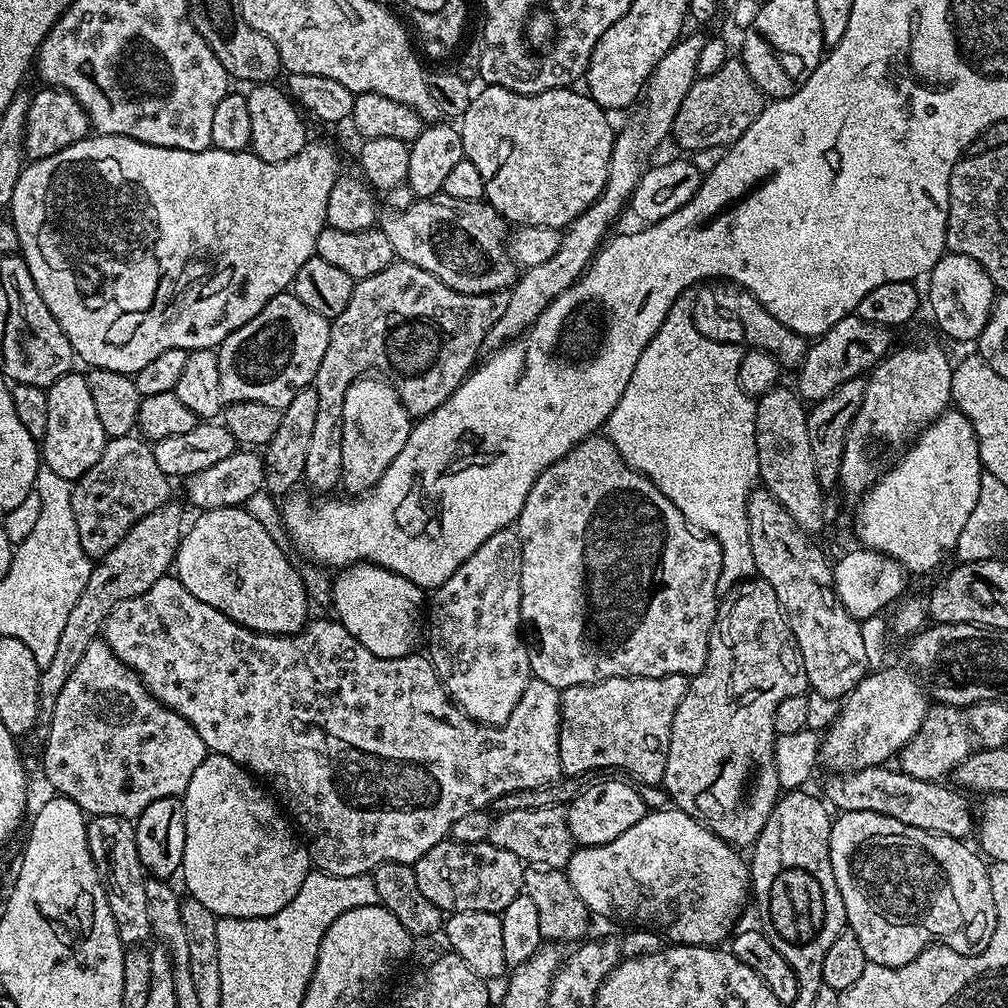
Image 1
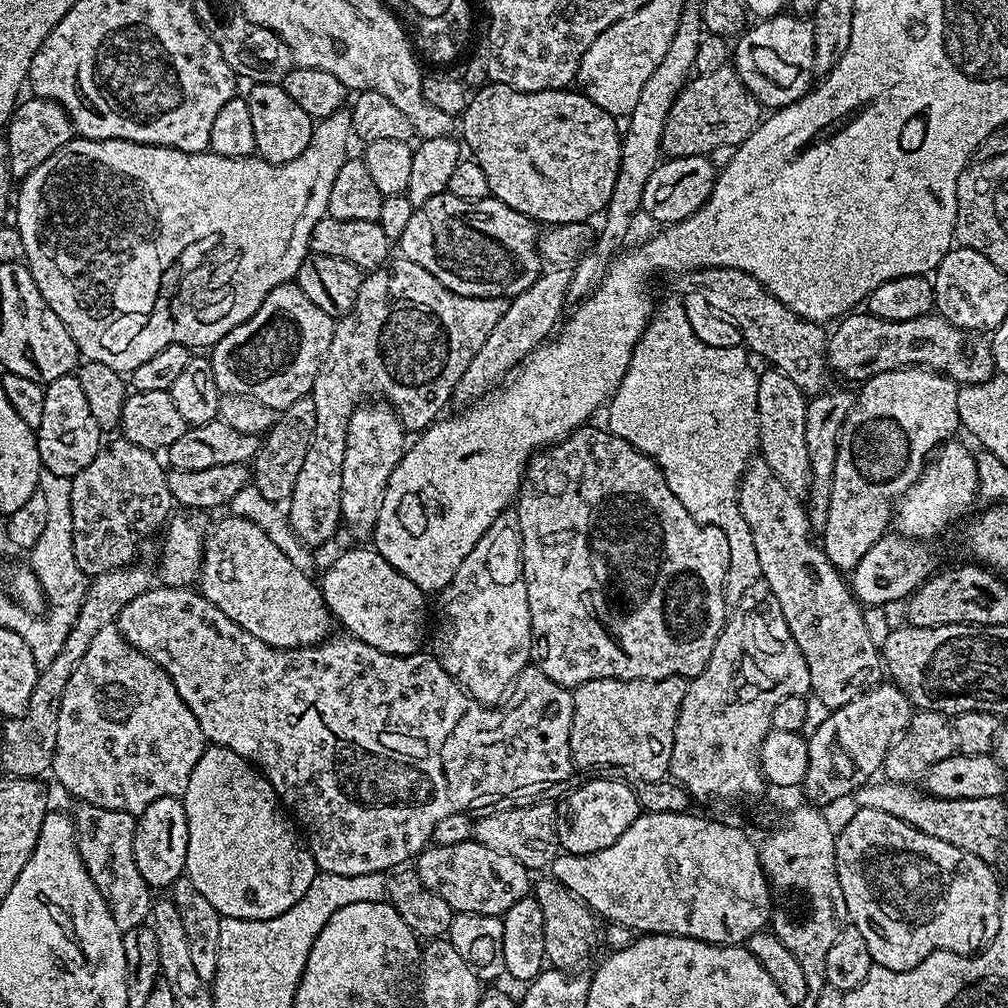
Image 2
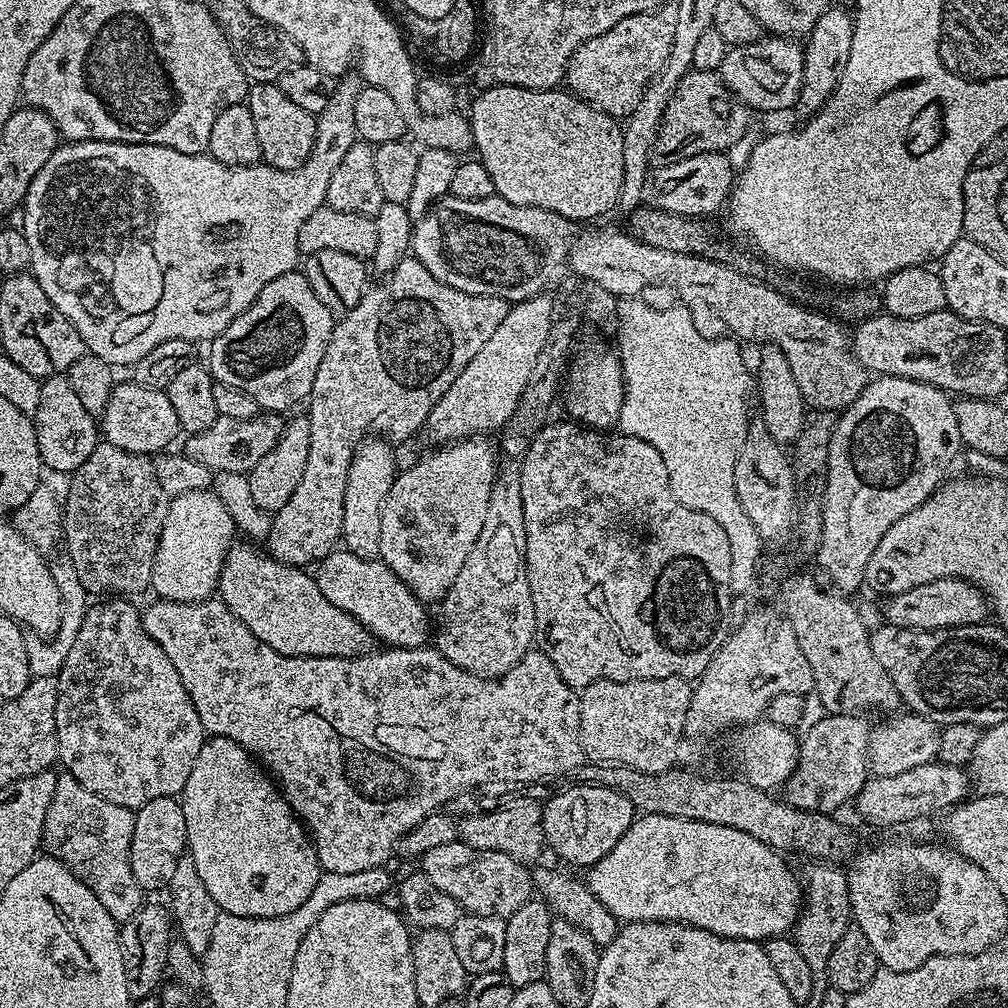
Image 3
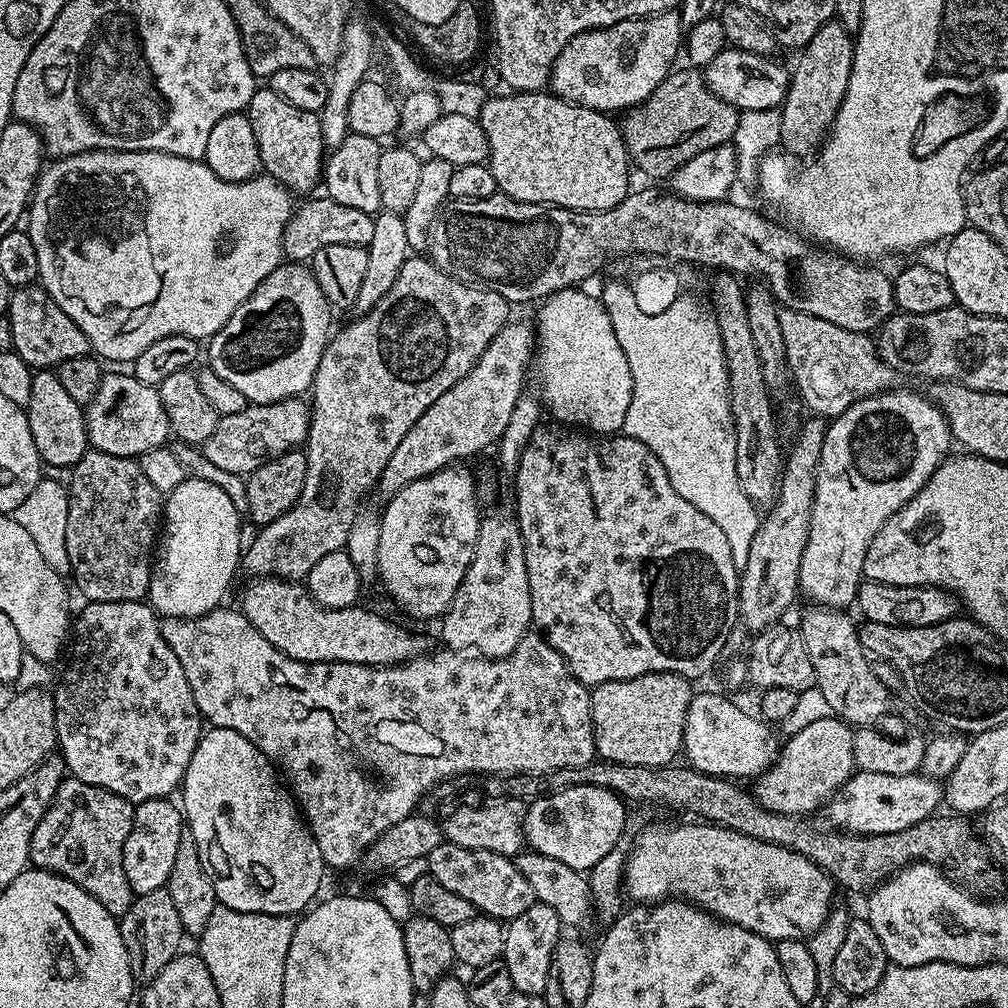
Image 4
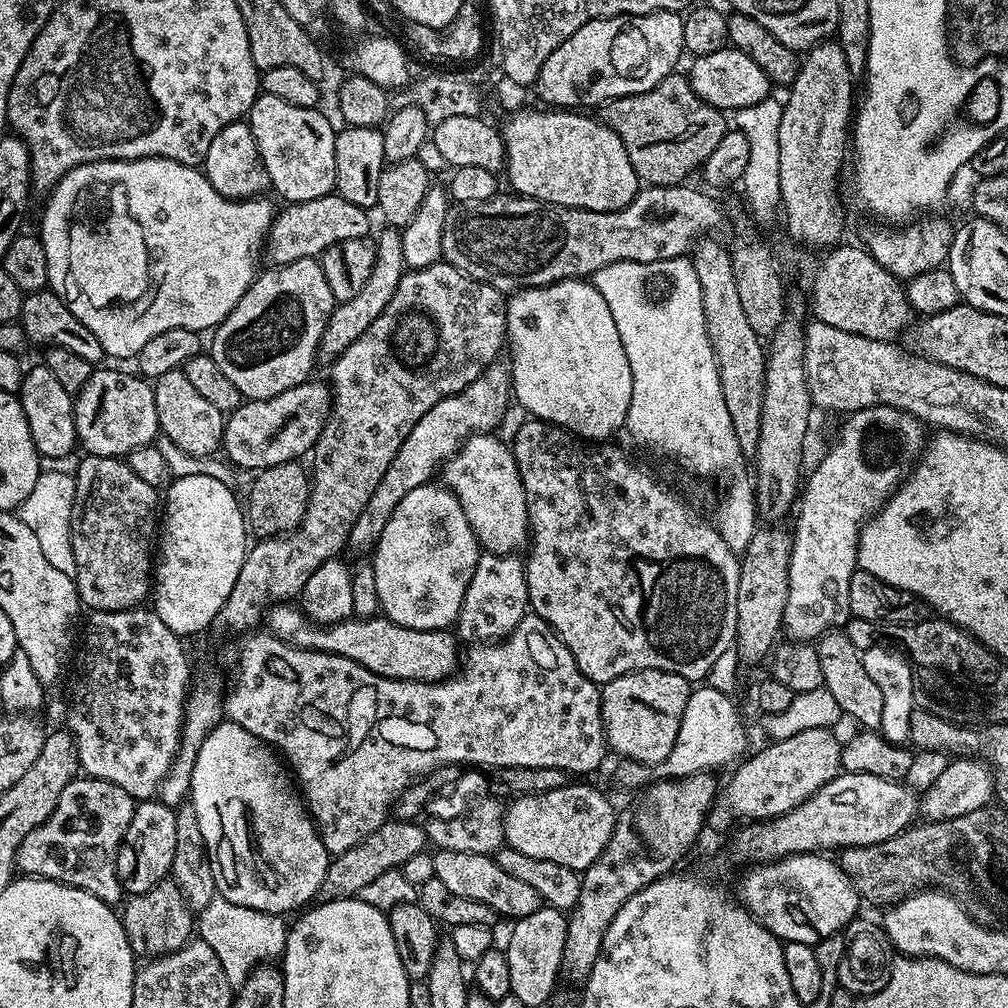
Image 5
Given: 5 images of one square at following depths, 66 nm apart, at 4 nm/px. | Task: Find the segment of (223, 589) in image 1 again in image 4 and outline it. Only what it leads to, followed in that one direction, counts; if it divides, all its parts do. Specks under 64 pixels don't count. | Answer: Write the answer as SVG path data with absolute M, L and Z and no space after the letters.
M274 576L253 579L252 584L244 588L244 597L239 607L245 618L282 654L302 662L326 662L327 664L368 664L372 668L382 668L390 664L404 664L416 656L423 656L429 651L428 640L411 632L408 628L399 628L392 620L379 616L376 612L367 612L361 606L350 608L324 608L308 591L303 583L295 580L277 580Z

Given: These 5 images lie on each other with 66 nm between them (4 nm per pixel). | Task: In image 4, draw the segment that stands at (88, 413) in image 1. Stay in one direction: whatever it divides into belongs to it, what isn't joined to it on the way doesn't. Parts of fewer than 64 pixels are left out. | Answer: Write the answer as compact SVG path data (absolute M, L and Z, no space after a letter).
M36 370L32 373L30 398L26 407L30 434L34 434L34 446L41 461L50 466L71 469L89 451L88 427L84 421L85 409L58 382L55 371Z

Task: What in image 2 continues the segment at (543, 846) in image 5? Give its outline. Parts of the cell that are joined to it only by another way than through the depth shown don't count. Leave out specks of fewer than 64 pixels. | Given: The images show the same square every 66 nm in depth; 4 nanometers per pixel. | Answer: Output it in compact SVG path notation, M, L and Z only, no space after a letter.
M588 780L581 788L576 788L568 796L568 804L559 805L556 833L564 852L575 856L594 854L614 846L642 811L632 784L620 780Z

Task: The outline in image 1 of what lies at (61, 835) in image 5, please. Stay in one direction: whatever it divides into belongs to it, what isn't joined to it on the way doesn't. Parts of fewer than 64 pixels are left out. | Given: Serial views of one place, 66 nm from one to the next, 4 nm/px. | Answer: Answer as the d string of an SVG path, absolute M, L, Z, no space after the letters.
M93 816L88 820L88 845L90 854L96 863L96 869L100 871L100 879L104 881L118 930L118 938L126 946L143 945L144 939L149 939L152 936L152 927L150 926L150 914L146 911L146 902L148 901L146 898L146 873L138 858L135 823L130 820L121 820L119 816Z

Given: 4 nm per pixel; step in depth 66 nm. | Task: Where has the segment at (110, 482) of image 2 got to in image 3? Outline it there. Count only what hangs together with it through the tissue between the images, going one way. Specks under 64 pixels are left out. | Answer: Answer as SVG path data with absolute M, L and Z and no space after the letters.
M100 442L97 443L96 449L90 454L90 458L86 458L86 462L82 462L82 466L78 466L78 470L71 473L71 477L72 481L70 482L68 496L62 502L62 544L68 547L66 555L72 561L74 570L78 570L78 582L82 582L82 586L90 594L96 594L96 592L128 594L124 592L140 592L143 588L147 589L152 582L154 554L158 550L158 542L162 534L162 526L166 522L168 501L170 499L166 494L166 490L162 490L162 482L158 482L158 474L154 474L152 460L142 454L134 454L130 450L118 450L118 446Z

